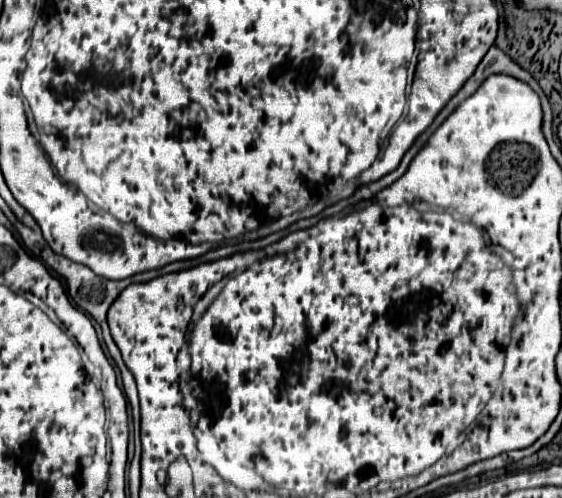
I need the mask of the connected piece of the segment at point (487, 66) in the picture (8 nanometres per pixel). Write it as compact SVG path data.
M492 46L492 48L486 52L486 56L482 58L482 62L478 64L476 72L468 78L468 82L466 82L466 84L458 90L458 94L452 96L450 102L442 108L442 114L440 114L440 118L436 118L436 122L440 122L444 116L448 116L452 110L456 110L456 106L458 106L460 102L464 102L468 96L472 96L472 94L476 92L476 88L478 88L490 74L518 76L520 80L526 80L538 94L542 94L542 98L546 96L546 94L542 92L542 88L538 86L538 82L534 80L534 76L530 76L522 66L518 66L518 64L516 64L506 52L502 52L498 46Z

